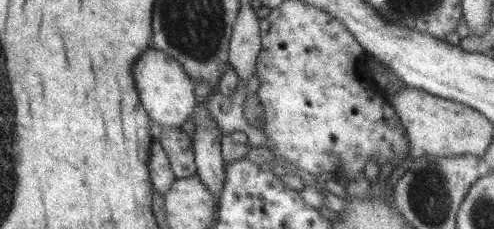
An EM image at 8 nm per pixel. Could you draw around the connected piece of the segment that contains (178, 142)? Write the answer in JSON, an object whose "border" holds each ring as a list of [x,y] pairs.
{"border":[[[163,127],[163,134],[159,141],[169,157],[176,178],[196,175],[197,165],[192,136],[180,130],[180,127]]]}

